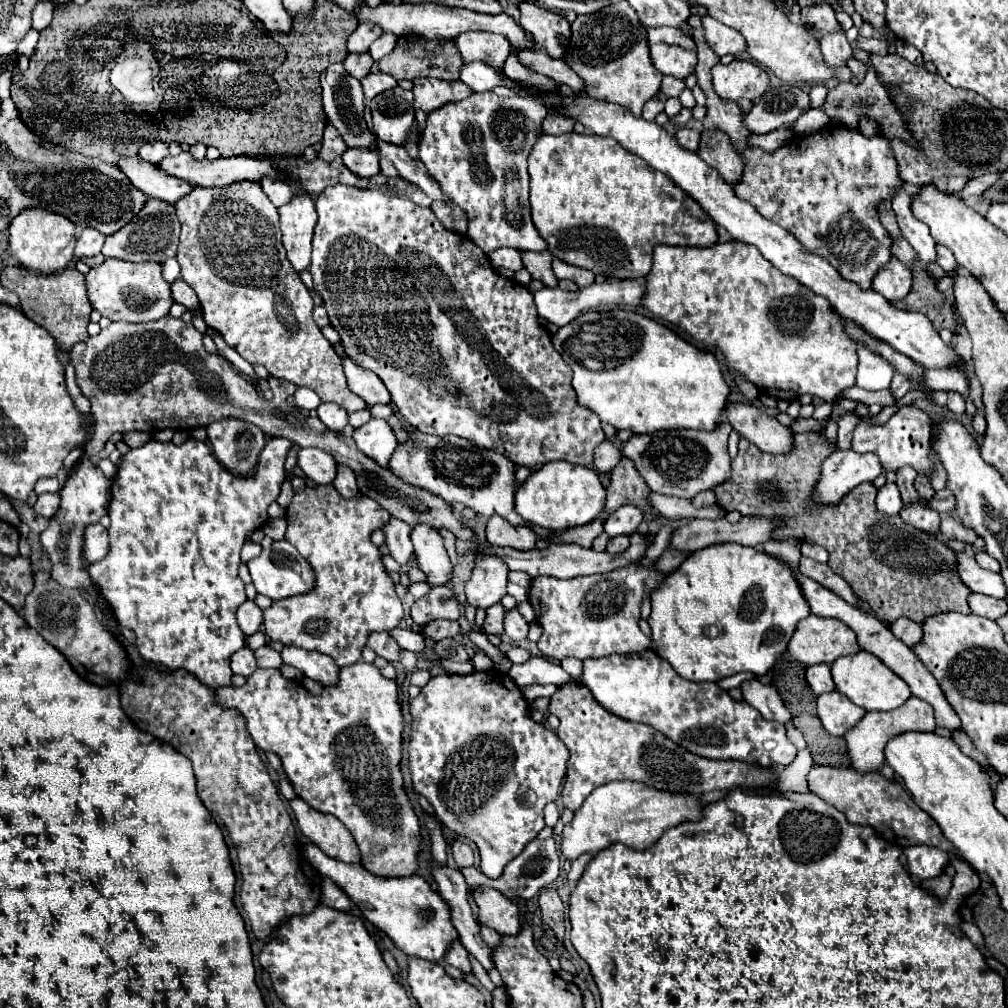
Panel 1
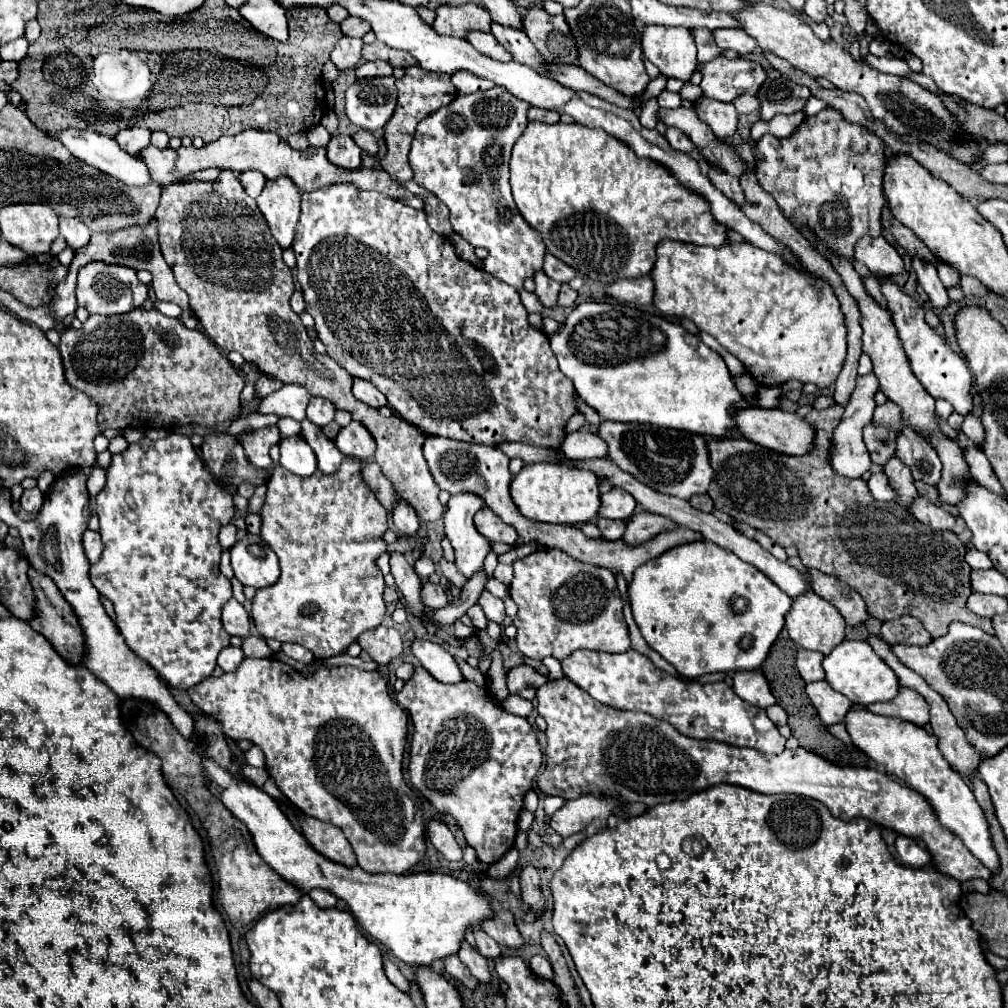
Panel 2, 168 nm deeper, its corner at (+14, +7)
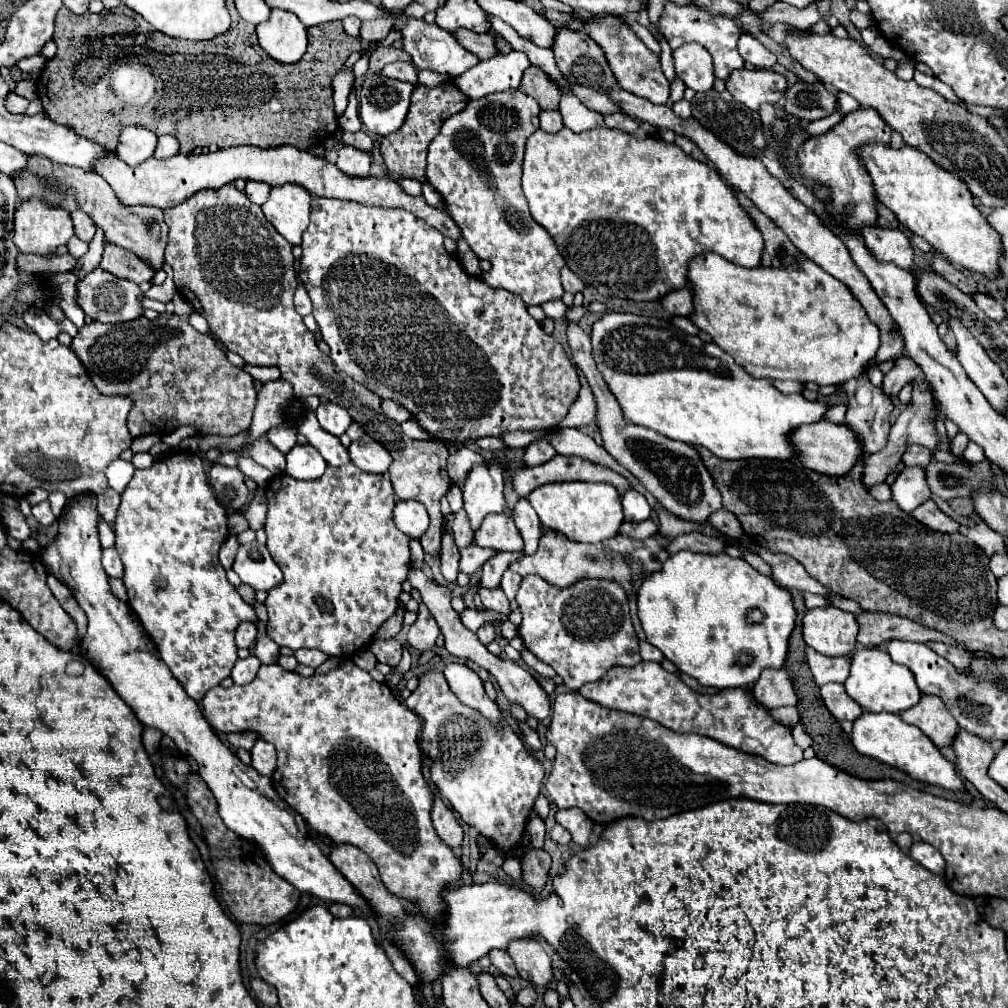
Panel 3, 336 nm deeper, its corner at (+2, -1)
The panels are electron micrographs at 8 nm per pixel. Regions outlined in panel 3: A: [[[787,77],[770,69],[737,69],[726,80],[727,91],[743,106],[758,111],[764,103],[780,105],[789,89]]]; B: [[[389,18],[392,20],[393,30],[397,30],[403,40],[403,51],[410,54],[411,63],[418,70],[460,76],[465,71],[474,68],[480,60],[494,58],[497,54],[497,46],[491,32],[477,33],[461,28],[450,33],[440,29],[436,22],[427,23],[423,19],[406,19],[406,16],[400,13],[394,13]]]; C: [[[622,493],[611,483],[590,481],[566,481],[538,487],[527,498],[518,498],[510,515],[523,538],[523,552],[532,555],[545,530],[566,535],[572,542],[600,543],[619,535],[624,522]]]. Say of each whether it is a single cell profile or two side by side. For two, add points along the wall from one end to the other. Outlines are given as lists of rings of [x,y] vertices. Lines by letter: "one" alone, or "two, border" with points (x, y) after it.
A: one
B: two, border (452, 33), (459, 43), (480, 59)
C: two, border (527, 498), (538, 520), (545, 529)

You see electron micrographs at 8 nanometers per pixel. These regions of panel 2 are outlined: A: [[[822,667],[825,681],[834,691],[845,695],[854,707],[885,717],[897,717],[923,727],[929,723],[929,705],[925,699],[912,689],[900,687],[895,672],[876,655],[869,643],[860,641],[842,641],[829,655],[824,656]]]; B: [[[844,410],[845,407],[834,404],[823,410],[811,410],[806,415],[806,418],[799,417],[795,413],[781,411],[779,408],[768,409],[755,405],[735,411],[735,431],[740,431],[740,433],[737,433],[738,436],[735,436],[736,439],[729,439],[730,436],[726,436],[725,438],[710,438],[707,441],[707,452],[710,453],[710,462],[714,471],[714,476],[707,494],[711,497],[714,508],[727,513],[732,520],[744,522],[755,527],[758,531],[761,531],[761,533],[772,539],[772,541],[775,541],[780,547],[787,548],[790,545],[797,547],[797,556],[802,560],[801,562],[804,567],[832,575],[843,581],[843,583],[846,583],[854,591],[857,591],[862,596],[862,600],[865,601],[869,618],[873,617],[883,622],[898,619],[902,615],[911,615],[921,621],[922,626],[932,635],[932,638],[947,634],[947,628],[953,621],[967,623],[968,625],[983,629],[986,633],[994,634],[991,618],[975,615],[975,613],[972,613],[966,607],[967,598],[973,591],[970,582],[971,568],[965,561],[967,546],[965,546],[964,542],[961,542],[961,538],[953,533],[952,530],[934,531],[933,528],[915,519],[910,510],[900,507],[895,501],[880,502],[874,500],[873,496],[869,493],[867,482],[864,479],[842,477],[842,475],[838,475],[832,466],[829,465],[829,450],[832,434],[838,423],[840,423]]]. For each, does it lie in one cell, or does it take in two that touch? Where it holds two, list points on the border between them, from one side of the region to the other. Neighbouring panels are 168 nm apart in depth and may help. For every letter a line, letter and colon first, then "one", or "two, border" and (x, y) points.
A: two, border (900, 687), (890, 700), (872, 702), (862, 707)
B: two, border (805, 418), (814, 429), (814, 434), (812, 448), (803, 454), (785, 454), (737, 436)

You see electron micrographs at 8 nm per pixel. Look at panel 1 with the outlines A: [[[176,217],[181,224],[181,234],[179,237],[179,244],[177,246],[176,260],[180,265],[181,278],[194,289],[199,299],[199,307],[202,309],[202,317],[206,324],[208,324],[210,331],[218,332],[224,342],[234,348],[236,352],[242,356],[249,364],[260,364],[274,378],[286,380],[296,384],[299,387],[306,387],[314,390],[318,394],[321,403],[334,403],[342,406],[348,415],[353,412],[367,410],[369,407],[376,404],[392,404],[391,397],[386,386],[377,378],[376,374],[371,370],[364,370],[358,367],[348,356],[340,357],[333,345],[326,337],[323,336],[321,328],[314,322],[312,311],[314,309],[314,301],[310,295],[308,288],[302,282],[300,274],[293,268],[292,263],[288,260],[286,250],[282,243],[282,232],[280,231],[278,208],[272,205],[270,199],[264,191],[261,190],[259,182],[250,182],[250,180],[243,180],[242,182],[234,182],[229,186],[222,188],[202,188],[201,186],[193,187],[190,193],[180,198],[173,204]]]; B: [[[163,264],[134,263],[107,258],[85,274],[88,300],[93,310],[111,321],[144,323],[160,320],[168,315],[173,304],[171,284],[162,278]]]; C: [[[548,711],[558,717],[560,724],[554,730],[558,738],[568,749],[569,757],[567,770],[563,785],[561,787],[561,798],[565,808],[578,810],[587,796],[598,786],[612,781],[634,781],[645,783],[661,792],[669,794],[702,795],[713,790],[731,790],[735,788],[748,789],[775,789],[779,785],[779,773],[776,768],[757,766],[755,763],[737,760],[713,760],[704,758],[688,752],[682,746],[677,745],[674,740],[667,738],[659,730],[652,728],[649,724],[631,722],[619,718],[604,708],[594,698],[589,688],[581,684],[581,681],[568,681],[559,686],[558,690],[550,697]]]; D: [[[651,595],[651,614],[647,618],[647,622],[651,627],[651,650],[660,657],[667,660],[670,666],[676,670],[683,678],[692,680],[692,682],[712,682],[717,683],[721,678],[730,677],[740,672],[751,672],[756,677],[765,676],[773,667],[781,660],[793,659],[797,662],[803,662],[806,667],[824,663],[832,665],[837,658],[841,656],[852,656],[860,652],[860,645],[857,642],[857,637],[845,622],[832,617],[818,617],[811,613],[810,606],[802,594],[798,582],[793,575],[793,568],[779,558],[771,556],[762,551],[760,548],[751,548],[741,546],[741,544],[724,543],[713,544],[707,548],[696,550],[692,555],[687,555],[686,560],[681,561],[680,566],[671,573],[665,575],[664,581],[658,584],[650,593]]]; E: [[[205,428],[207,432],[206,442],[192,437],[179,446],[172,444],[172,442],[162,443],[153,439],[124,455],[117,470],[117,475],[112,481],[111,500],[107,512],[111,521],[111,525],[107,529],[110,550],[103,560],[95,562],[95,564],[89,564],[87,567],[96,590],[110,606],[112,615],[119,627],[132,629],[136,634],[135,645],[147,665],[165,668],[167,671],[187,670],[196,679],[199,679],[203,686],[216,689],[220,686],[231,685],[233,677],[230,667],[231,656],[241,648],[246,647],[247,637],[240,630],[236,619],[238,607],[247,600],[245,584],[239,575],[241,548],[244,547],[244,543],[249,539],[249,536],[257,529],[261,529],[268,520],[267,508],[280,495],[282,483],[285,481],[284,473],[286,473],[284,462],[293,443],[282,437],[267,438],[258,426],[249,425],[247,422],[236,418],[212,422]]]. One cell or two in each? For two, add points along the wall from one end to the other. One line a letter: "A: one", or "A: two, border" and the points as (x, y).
A: two, border (341, 358), (341, 366), (348, 387), (369, 406)
B: one
C: one
D: two, border (811, 613), (795, 626), (786, 649), (782, 654), (783, 659)
E: two, border (268, 438), (259, 453), (255, 471), (245, 477), (235, 475), (221, 465), (207, 441)

